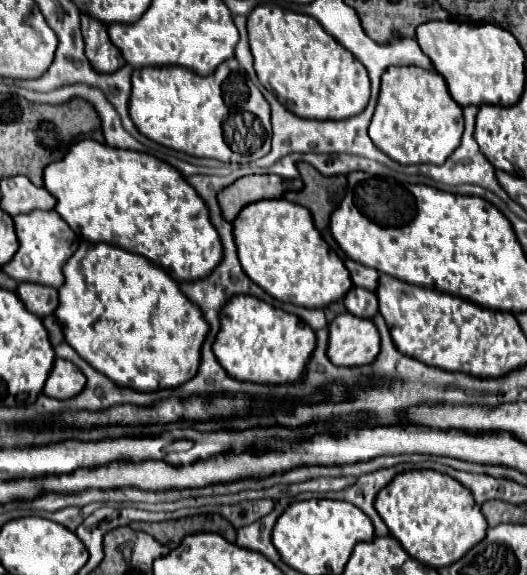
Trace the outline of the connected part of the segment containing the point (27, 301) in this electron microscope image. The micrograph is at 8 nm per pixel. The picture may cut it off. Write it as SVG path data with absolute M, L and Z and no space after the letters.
M21 282L17 286L17 296L21 296L21 302L25 304L25 308L29 308L29 312L37 314L39 318L53 314L59 304L55 288L33 284L33 282Z

